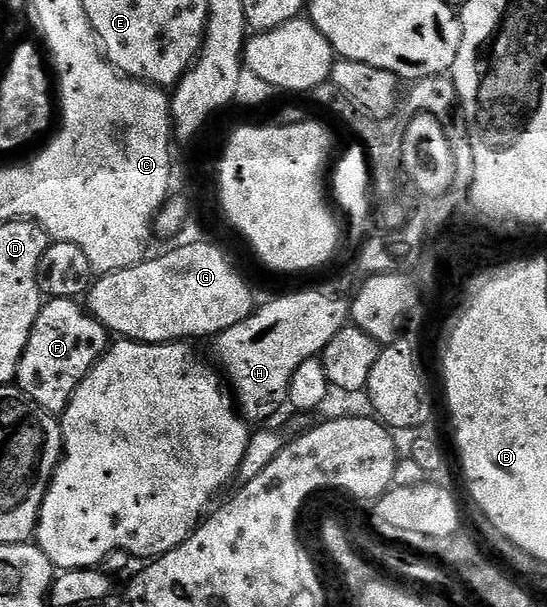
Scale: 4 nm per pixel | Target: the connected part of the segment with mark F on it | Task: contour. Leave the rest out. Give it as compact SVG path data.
M48 299L39 309L29 342L19 363L17 387L24 397L46 412L61 414L69 406L77 386L107 352L109 333L78 299Z

